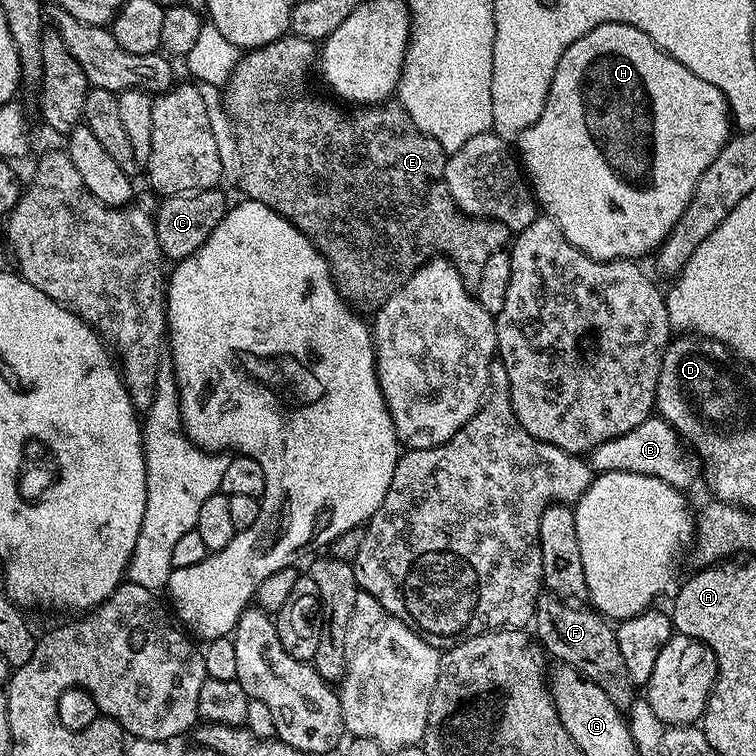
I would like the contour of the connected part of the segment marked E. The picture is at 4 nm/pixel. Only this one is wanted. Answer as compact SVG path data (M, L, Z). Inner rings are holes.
M285 34L266 46L245 51L240 57L238 66L234 66L227 84L223 85L224 108L232 119L232 132L236 135L236 156L240 159L240 188L244 191L243 195L254 202L262 202L262 206L270 206L270 210L289 220L302 234L306 234L306 238L310 238L313 246L326 258L332 280L336 284L336 289L340 291L340 297L357 310L381 308L390 298L390 294L398 291L427 260L436 257L451 260L459 270L460 277L463 278L467 288L474 290L478 286L478 278L482 278L482 266L486 266L486 258L490 258L494 250L504 250L509 247L514 236L513 229L507 228L497 220L482 220L475 216L466 216L460 211L444 177L446 153L443 146L434 142L430 134L418 130L410 114L406 114L406 110L398 102L360 106L353 111L356 113L352 117L348 117L342 109L335 108L324 100L299 100L292 88L303 86L308 71L311 68L313 71L317 60L318 48L313 41L301 36Z

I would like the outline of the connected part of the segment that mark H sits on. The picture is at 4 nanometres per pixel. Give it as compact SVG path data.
M603 24L578 38L578 42L571 44L566 54L562 54L558 70L554 70L554 78L550 82L542 118L538 118L534 126L530 126L521 134L518 141L520 147L518 156L522 161L526 179L543 211L560 227L562 234L566 234L566 238L574 247L595 260L635 261L640 258L636 256L644 256L647 252L655 253L678 222L678 218L682 218L682 210L686 210L698 186L698 178L728 143L730 139L728 128L730 129L728 100L722 94L722 90L718 90L718 86L710 86L710 82L686 70L682 62L678 62L668 52L663 52L649 36L642 34L642 30L629 24Z

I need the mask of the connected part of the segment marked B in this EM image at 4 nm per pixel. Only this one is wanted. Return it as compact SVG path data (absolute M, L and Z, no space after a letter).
M649 418L634 426L634 430L626 430L626 434L594 446L592 451L587 453L586 459L593 473L596 474L601 472L646 474L662 478L662 482L675 488L688 490L696 479L701 479L702 464L695 455L684 456L683 450L685 451L680 435L665 420Z

